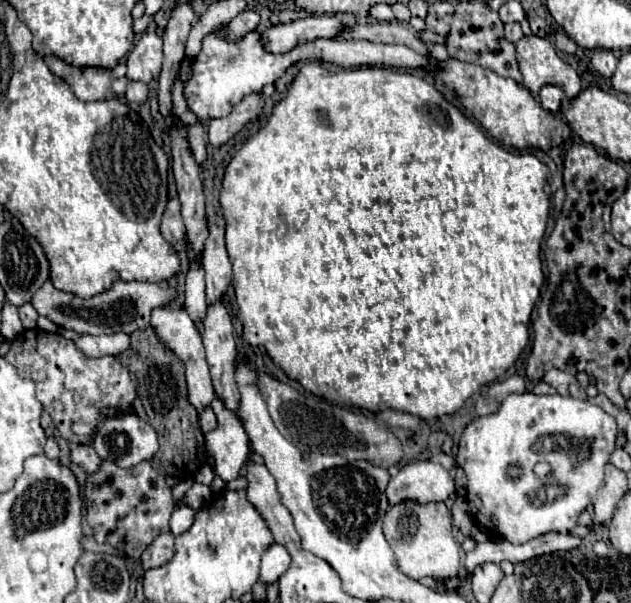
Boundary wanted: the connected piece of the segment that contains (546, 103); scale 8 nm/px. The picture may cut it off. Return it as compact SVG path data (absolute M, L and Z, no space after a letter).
M545 85L545 87L539 91L539 99L541 99L543 109L551 111L553 115L559 113L559 109L561 109L561 99L563 99L563 97L565 97L565 93L563 93L559 87L555 87L555 85Z

